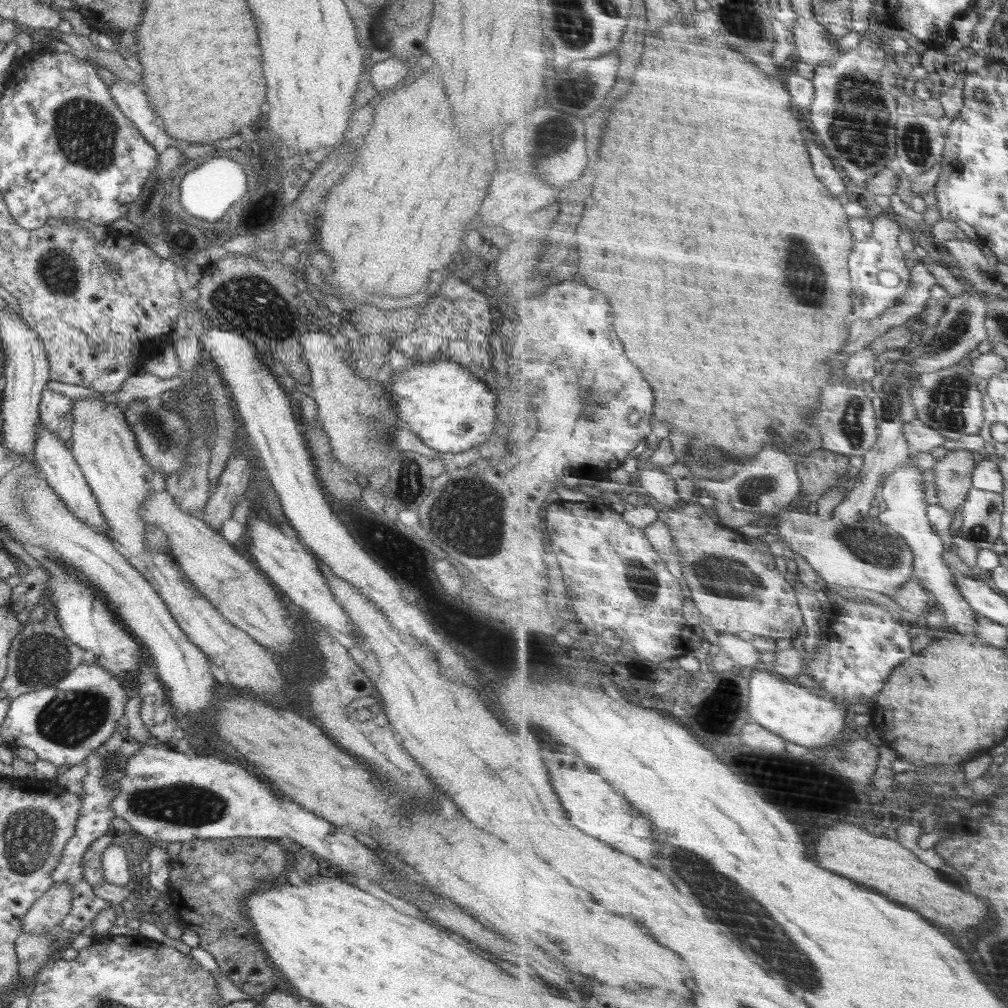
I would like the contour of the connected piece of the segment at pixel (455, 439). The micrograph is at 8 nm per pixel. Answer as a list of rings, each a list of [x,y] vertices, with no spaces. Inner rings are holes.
[[[415,360],[404,370],[396,370],[391,377],[382,381],[388,393],[392,393],[394,409],[398,408],[400,420],[406,423],[406,427],[416,432],[416,435],[424,441],[426,446],[437,452],[453,455],[459,452],[476,449],[476,446],[485,442],[498,430],[496,422],[496,392],[488,388],[481,378],[468,371],[464,365],[454,360],[436,360],[419,362]]]

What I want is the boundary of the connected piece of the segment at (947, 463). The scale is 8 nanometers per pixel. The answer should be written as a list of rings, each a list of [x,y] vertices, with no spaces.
[[[965,449],[950,450],[945,457],[938,459],[938,464],[934,466],[934,474],[936,475],[936,483],[938,489],[939,504],[944,509],[955,515],[956,510],[963,508],[967,499],[971,495],[971,491],[975,487],[974,476],[979,468],[981,454],[978,452],[969,452]]]

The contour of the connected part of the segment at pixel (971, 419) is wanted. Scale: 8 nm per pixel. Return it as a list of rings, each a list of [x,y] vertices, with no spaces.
[[[954,365],[938,372],[916,374],[916,386],[912,390],[918,418],[936,428],[948,440],[960,440],[966,434],[980,434],[986,422],[985,395],[972,366]]]

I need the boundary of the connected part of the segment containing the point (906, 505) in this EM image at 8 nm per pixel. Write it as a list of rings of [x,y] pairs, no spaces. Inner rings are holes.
[[[906,462],[896,474],[888,476],[882,485],[880,495],[883,507],[879,518],[890,529],[902,534],[911,544],[915,552],[916,579],[935,595],[945,612],[946,620],[954,626],[964,624],[968,628],[967,633],[973,634],[974,628],[978,626],[978,616],[981,614],[962,595],[956,583],[956,571],[952,570],[944,559],[946,544],[936,531],[936,527],[932,525],[932,520],[928,518],[930,504],[926,500],[927,484],[924,481],[924,470],[920,466]]]

